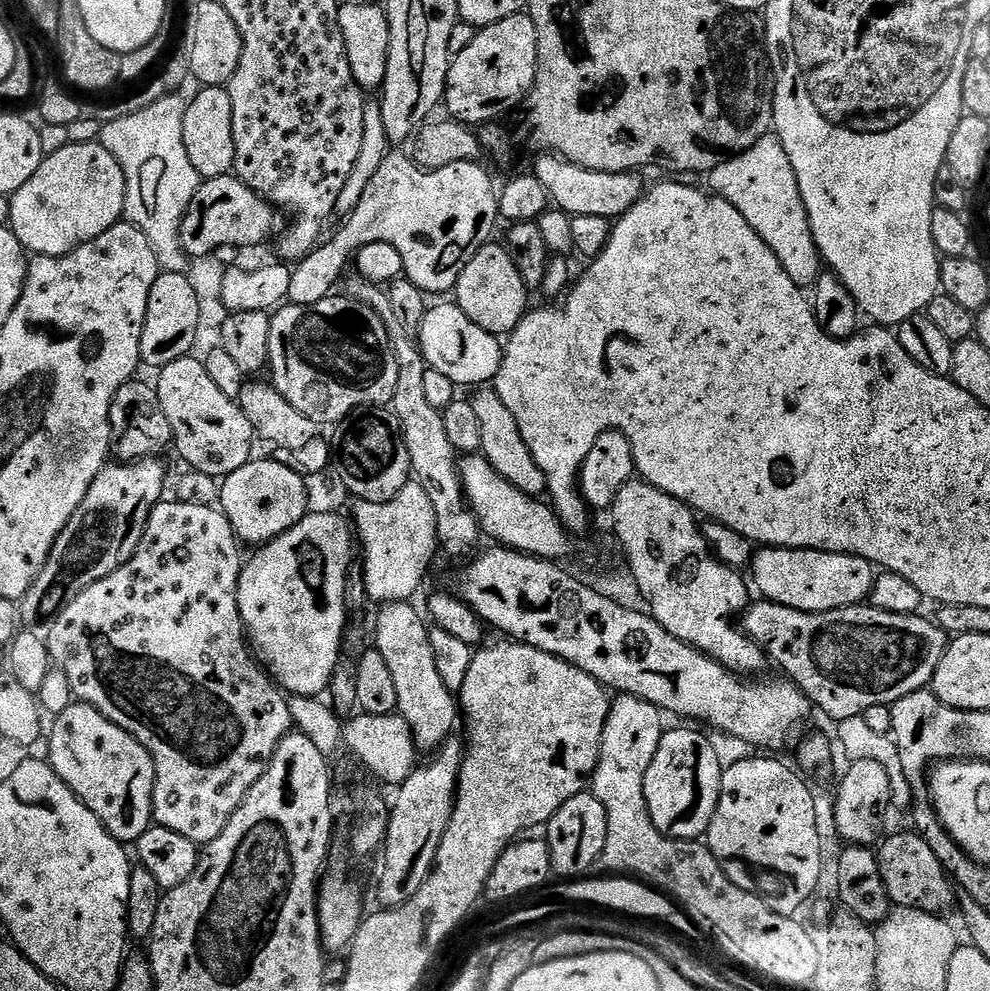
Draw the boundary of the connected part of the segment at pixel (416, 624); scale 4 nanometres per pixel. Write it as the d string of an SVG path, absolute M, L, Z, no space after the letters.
M401 602L385 604L379 609L374 648L382 654L382 658L386 658L386 666L394 677L394 690L398 690L396 706L399 715L410 726L417 749L431 754L453 735L452 727L458 724L458 700L453 692L446 690L446 682L442 682L442 677L438 675L434 646L430 646L429 625L412 606L411 603Z

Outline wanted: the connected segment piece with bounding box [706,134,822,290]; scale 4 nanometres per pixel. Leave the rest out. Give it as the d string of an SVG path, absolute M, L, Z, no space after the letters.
M769 134L758 138L750 150L732 156L707 173L706 180L709 184L707 187L715 195L730 202L730 206L734 206L734 210L738 210L738 214L750 222L758 238L762 238L762 242L774 250L774 258L782 262L782 270L794 278L796 285L802 290L811 289L822 271L820 251L810 230L810 220L798 190L794 166L790 166L786 146L782 146L778 137Z

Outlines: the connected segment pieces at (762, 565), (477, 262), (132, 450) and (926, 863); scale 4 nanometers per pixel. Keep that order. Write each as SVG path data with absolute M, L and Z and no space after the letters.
M764 546L752 557L751 583L765 601L802 612L826 612L863 605L872 595L878 575L866 558L845 552L822 552L819 548L778 548Z
M489 242L481 246L461 272L454 289L454 302L482 330L498 338L507 337L529 311L530 291L524 284L513 253L503 243Z
M133 378L121 386L118 394L114 394L114 402L110 406L110 426L112 427L111 455L120 462L146 460L159 457L164 447L173 443L170 418L166 418L166 410L162 410L162 402L158 398L155 387L151 383L143 384L140 378Z
M915 831L900 832L879 845L880 873L889 901L897 908L917 908L933 914L948 914L956 903L956 889L942 862Z

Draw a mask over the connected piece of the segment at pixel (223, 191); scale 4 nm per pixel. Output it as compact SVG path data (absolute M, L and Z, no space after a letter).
M235 175L219 176L204 180L194 194L180 228L180 242L189 257L208 255L220 246L260 248L277 231L277 209L260 197L248 184L237 180Z

